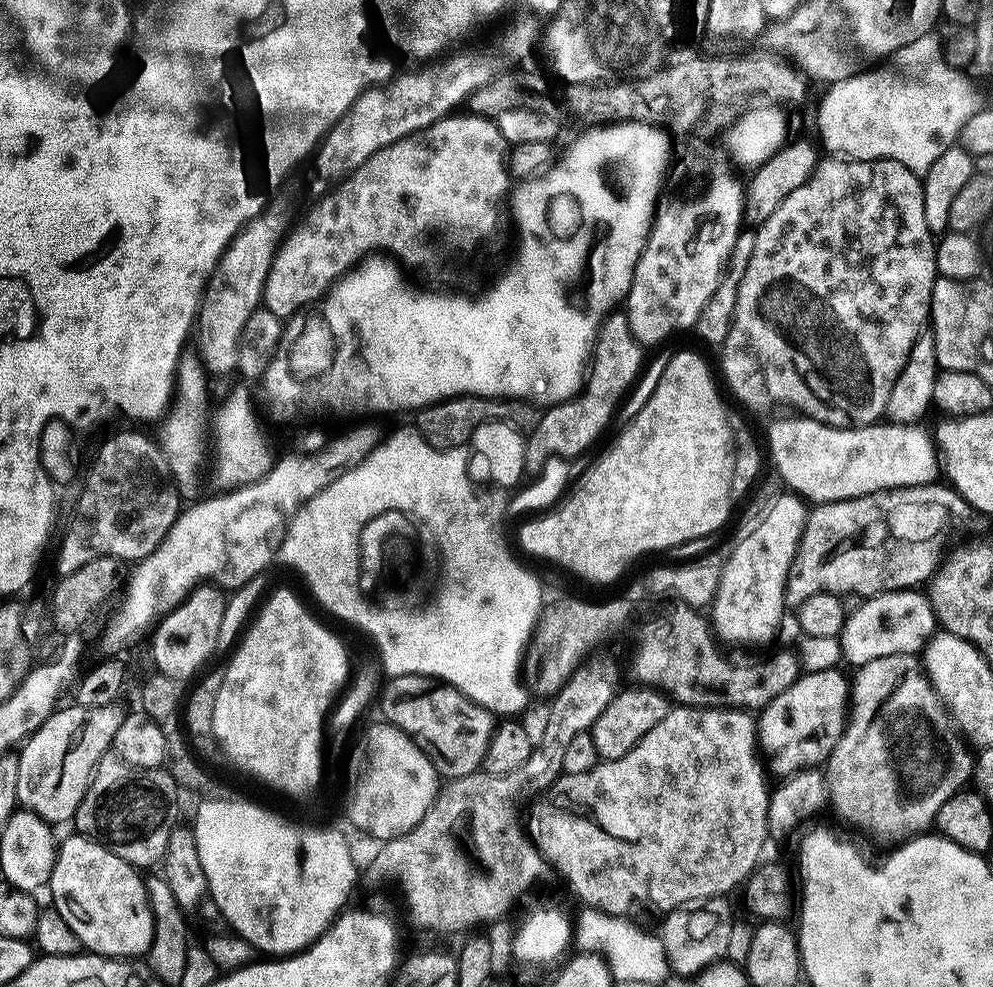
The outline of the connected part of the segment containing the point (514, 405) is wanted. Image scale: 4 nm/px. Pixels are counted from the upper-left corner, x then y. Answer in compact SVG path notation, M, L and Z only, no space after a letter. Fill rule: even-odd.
M456 396L453 400L441 400L438 404L431 404L425 408L419 409L415 413L416 421L414 421L414 427L419 432L427 444L434 446L438 450L445 452L451 448L465 447L471 441L474 430L478 426L482 426L488 420L507 420L514 422L516 427L525 434L531 434L533 430L538 426L540 417L542 415L541 409L535 403L532 402L517 402L509 400L507 398L485 398L483 396Z

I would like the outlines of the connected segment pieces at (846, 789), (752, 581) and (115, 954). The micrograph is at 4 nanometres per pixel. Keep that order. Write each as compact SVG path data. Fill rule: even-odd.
M907 652L890 654L886 658L874 658L874 662L866 662L855 669L856 677L850 680L850 707L846 712L844 733L838 738L834 750L826 761L827 803L836 811L840 820L853 824L860 832L869 832L880 844L899 846L921 834L927 833L935 825L938 810L946 798L961 791L964 784L973 779L974 756L969 745L962 739L955 727L949 732L942 732L940 726L954 726L940 724L938 720L928 720L932 728L932 740L942 750L944 760L948 762L948 774L944 782L938 786L930 798L910 798L910 782L892 782L892 776L886 776L882 768L882 750L872 748L874 738L874 724L878 716L878 704L882 698L894 696L894 678L908 678L896 692L898 702L906 702L906 690L918 682L918 670L921 661L915 655Z
M786 490L774 510L746 538L735 541L736 549L724 560L724 569L718 582L716 597L710 605L710 627L717 641L728 644L768 644L776 636L780 623L784 620L786 605L784 587L788 581L788 571L794 562L796 548L804 533L804 524L808 520L809 509L799 495Z
M79 834L71 835L65 840L63 837L56 849L56 861L47 883L47 887L52 888L51 907L55 908L58 914L62 914L66 926L70 926L74 934L78 934L81 945L89 953L109 958L143 957L152 944L154 934L152 907L148 904L145 877L96 840Z

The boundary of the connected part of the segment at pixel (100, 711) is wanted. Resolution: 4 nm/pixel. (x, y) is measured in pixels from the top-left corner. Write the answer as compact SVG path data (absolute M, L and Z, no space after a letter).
M119 703L93 708L71 707L64 709L61 707L53 711L47 722L23 741L24 749L19 749L18 752L20 761L18 762L17 801L25 809L36 812L53 826L59 826L63 820L71 821L75 817L78 806L90 786L92 775L96 772L98 762L103 756L109 755L114 734L118 734L118 726L122 726L126 715L125 709L120 709Z

